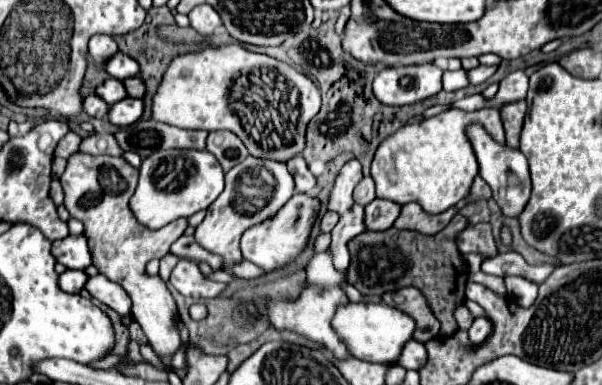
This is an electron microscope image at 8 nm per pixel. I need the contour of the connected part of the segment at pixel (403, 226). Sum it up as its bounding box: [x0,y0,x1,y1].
[394,203,460,235]

